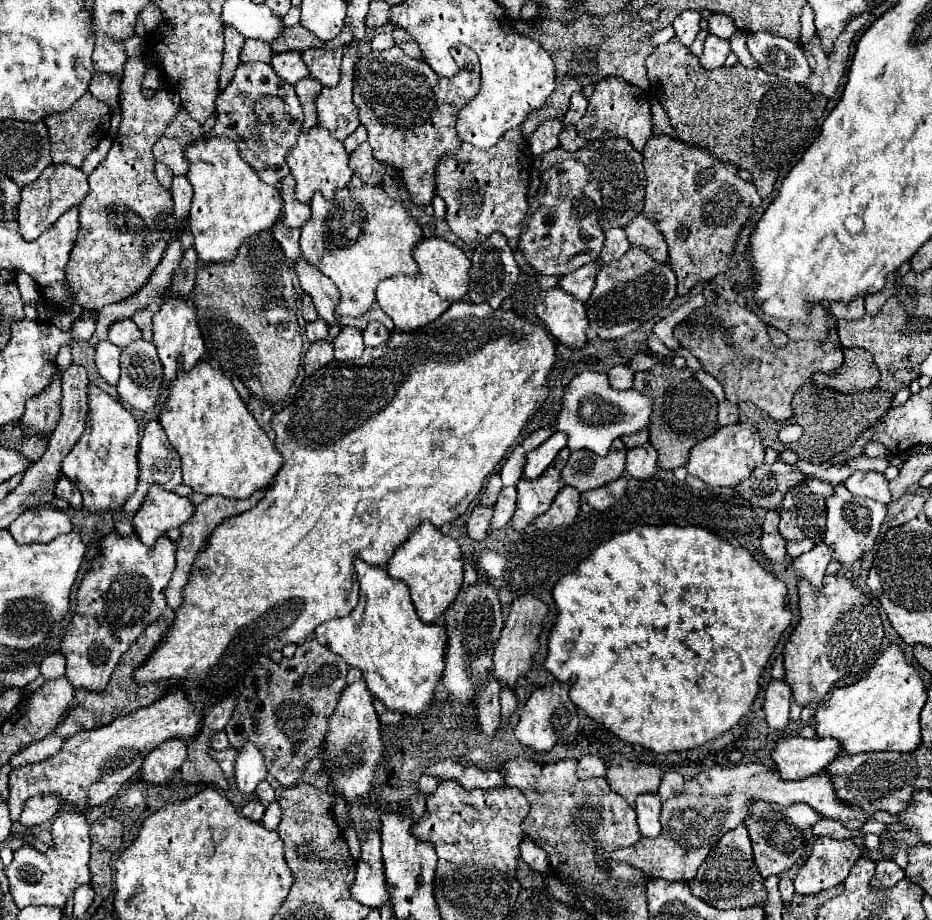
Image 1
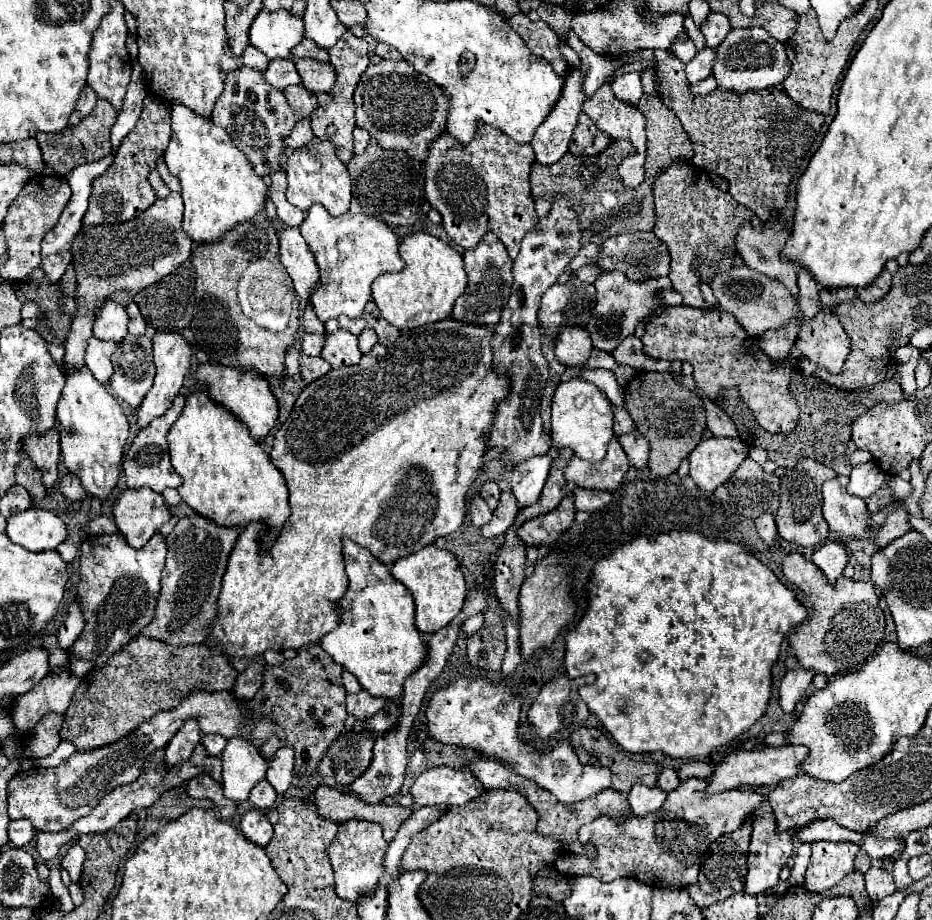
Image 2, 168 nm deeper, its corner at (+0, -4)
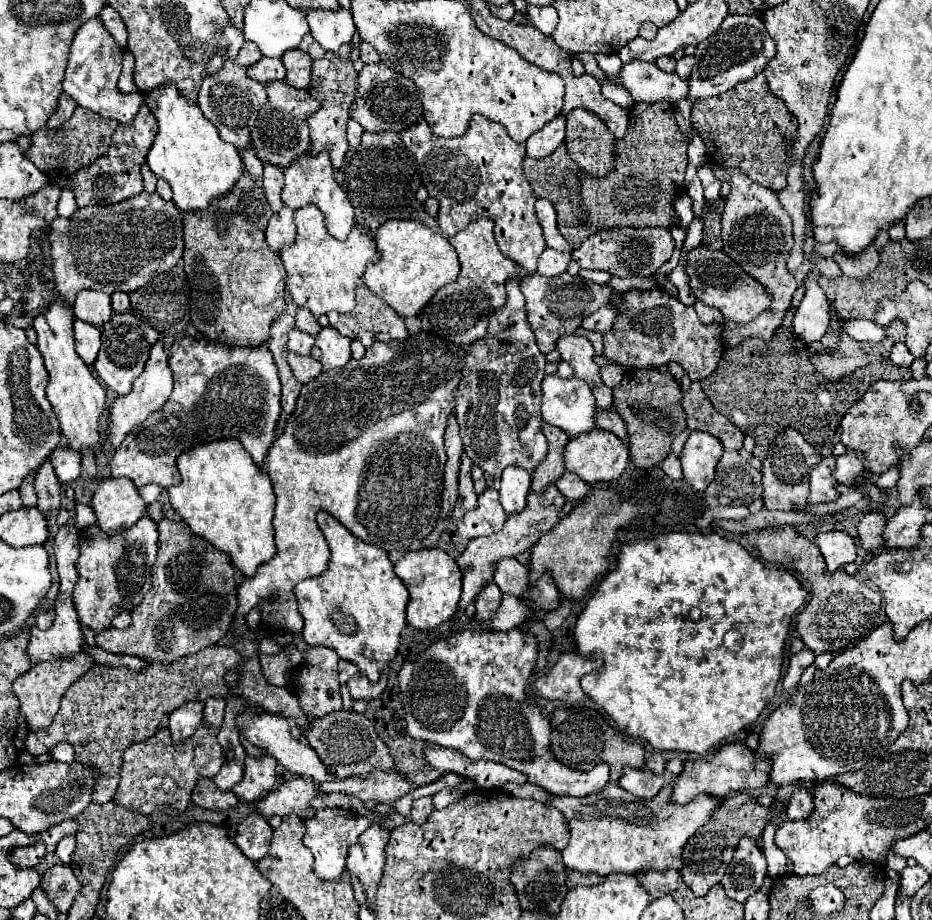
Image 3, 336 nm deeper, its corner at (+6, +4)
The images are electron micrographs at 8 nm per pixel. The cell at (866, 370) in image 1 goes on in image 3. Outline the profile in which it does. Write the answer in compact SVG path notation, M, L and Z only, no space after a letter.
M846 332L840 338L836 352L812 354L812 368L824 380L842 380L842 376L850 376L846 372L858 372L858 368L866 368L866 364L874 364L874 360L890 360L894 342L858 342Z

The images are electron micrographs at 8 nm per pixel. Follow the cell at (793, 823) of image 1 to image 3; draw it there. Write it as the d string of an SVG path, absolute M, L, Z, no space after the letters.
M746 836L736 846L734 860L730 862L730 868L726 870L720 884L730 898L744 904L754 892L758 892L766 874L764 852L758 848L756 840Z

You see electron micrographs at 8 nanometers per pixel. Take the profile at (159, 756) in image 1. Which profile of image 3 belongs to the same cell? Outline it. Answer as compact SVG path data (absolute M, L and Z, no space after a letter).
M186 702L168 716L168 730L174 742L182 742L196 732L196 728L202 722L202 710L202 702Z

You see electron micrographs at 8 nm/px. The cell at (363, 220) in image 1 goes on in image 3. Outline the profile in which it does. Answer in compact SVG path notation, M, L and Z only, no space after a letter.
M314 204L296 210L294 212L294 222L298 226L296 242L280 252L280 258L282 258L284 268L286 268L286 290L292 294L292 298L294 298L294 302L298 306L308 308L316 318L322 316L322 314L328 314L332 310L336 310L336 312L350 312L356 306L354 292L356 292L356 286L358 286L366 266L374 264L376 260L380 260L380 252L376 248L374 236L370 234L370 228L362 228L356 222L352 232L350 232L350 236L344 242L340 242L340 240L336 240L334 236L328 234L326 220L324 220L322 212L318 212L318 208L314 208Z

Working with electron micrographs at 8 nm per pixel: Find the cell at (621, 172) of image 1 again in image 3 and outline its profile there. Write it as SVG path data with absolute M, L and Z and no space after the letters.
M637 102L629 112L629 127L627 134L622 140L616 140L616 160L614 168L604 176L596 178L578 168L574 160L570 160L566 146L562 144L558 150L554 150L552 156L534 160L530 156L524 158L524 174L538 198L546 198L552 202L558 214L558 230L566 238L566 242L576 250L588 236L596 234L604 228L616 228L616 226L662 226L670 228L676 222L674 214L674 182L684 184L684 174L688 166L686 156L688 142L678 130L676 118L674 118L674 106L670 102L654 102L646 104Z

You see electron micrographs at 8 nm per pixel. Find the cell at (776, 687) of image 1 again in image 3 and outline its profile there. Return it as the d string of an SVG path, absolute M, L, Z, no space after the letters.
M802 650L802 652L798 652L798 654L794 654L792 658L790 658L790 664L788 664L788 670L786 670L786 676L784 676L784 680L782 680L782 686L784 686L784 690L790 690L790 688L794 688L798 682L800 682L800 676L802 676L802 672L814 662L814 652L810 652L810 650Z

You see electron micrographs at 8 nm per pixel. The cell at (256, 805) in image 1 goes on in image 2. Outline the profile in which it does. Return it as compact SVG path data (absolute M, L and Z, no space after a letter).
M248 810L242 816L240 830L244 832L244 836L250 842L254 842L260 848L266 848L268 842L272 840L272 836L274 836L274 828L272 828L272 824L268 822L268 818L262 810Z

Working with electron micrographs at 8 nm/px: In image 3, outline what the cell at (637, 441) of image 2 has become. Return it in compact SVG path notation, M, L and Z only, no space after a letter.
M598 410L598 414L596 414L596 426L602 428L602 430L608 430L612 434L616 434L624 444L628 444L626 422L614 410Z

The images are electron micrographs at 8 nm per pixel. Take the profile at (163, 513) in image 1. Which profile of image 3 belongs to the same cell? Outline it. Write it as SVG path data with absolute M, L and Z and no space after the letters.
M126 478L102 480L90 506L98 518L98 526L110 536L130 528L146 514L146 502L136 484Z

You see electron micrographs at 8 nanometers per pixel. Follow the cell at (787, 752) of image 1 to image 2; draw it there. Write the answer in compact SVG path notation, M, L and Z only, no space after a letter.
M790 744L780 746L780 748L744 750L744 752L728 754L726 758L722 758L722 760L714 766L712 776L708 778L708 788L706 788L706 792L716 794L716 792L740 788L740 786L748 786L748 788L776 786L780 780L800 774L800 762L804 760L806 754L808 754L808 748L804 748L804 746L790 746Z

